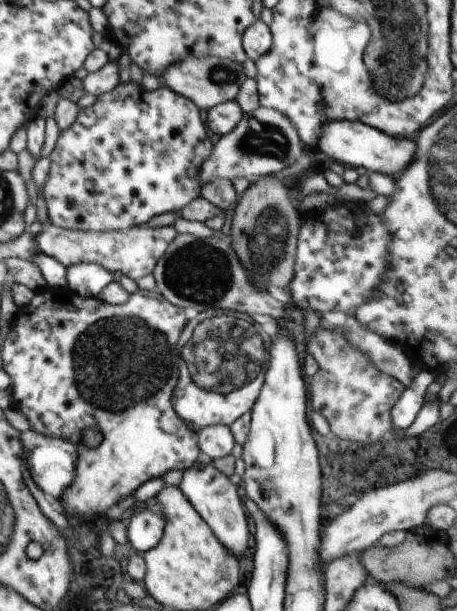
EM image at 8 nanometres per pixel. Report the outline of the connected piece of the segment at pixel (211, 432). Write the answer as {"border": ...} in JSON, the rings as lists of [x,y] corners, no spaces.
{"border":[[[222,424],[206,426],[197,434],[198,447],[212,460],[219,460],[231,454],[236,443],[230,427]]]}

